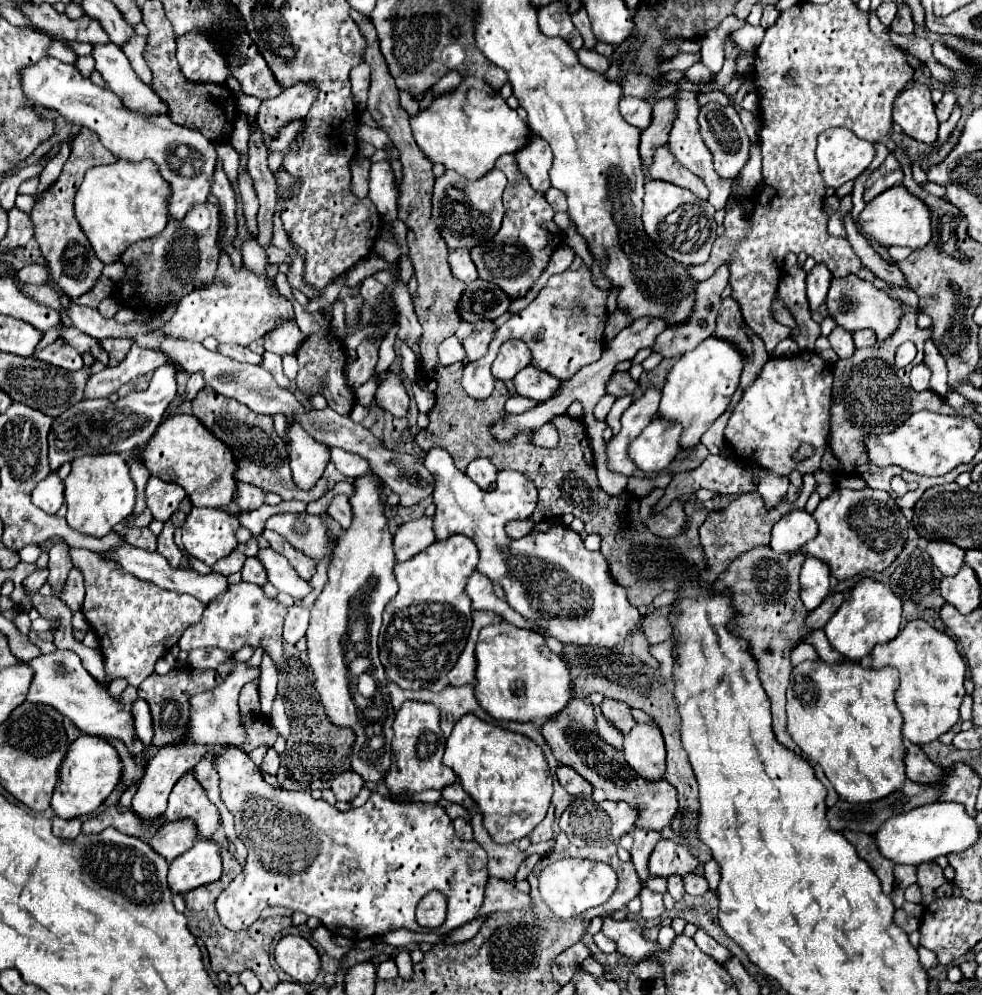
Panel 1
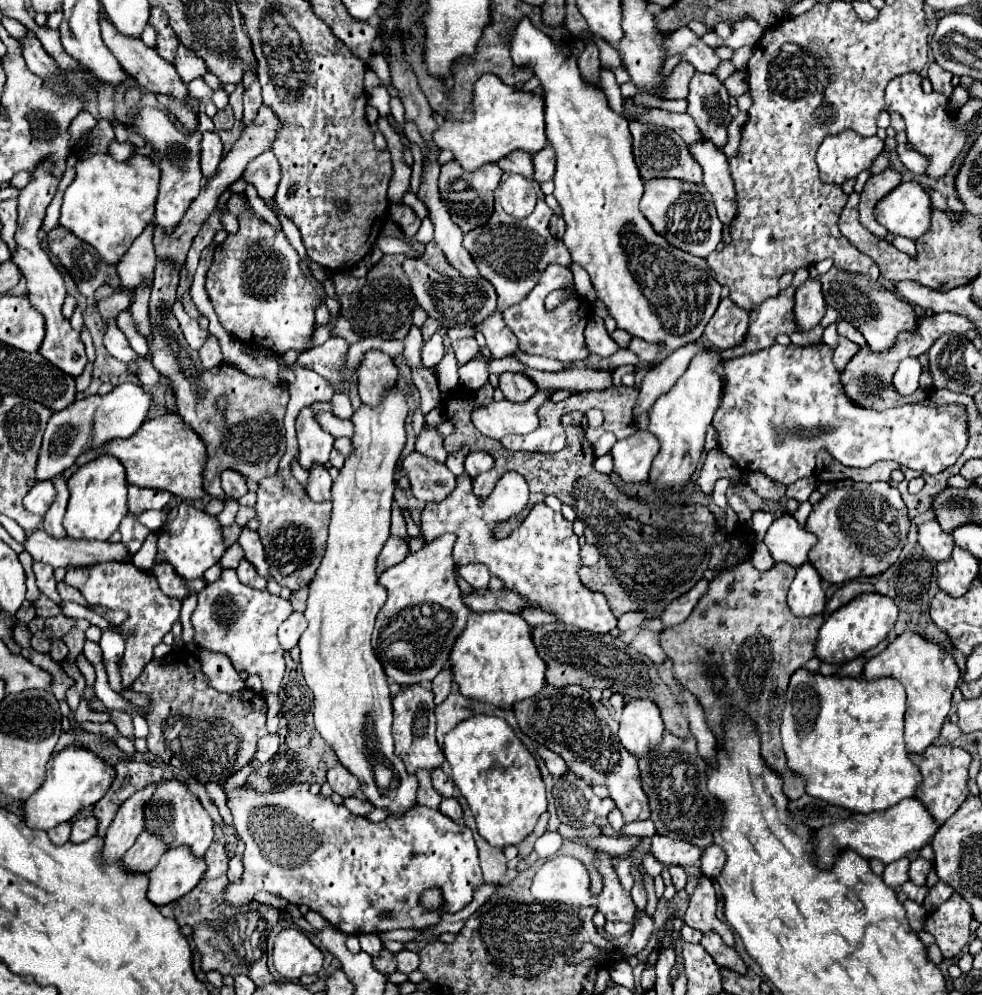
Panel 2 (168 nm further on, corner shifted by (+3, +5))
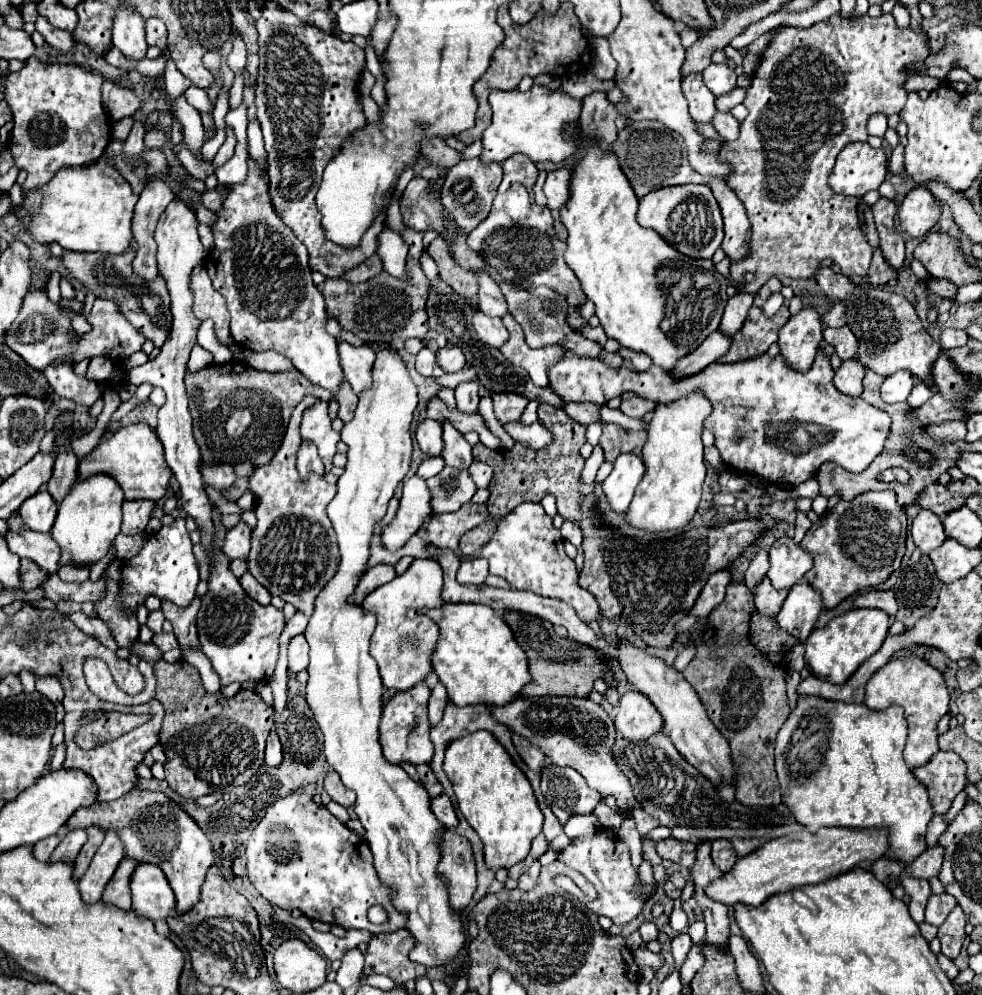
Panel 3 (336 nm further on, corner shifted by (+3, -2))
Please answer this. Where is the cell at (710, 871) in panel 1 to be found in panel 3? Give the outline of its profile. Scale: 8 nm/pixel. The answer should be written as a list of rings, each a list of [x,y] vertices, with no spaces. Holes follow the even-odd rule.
[[[714,839],[712,841],[712,863],[716,863],[716,867],[720,871],[728,871],[728,867],[732,863],[736,863],[736,851],[732,849],[732,845],[726,839]]]

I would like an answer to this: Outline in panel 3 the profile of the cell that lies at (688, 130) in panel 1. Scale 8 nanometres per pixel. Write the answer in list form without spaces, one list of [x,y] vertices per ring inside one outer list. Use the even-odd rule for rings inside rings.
[[[712,177],[708,181],[708,187],[716,195],[724,219],[722,249],[732,261],[742,259],[748,253],[748,241],[750,241],[750,221],[746,217],[744,203],[740,203],[738,195],[722,179]]]

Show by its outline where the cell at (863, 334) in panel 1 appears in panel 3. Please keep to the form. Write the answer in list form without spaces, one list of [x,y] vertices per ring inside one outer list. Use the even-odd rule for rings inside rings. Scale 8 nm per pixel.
[[[840,327],[840,329],[824,329],[824,343],[832,345],[836,349],[836,353],[840,355],[840,359],[852,359],[856,357],[858,351],[858,341],[854,337],[854,333],[848,327]]]

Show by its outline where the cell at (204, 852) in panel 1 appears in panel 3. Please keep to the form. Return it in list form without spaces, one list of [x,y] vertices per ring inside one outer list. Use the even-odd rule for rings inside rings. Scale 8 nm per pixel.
[[[154,863],[140,865],[130,881],[132,909],[146,919],[158,921],[174,915],[176,897],[166,875]]]

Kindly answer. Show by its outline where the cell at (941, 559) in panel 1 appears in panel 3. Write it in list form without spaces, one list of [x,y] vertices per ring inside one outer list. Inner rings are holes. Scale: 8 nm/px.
[[[922,509],[912,523],[912,539],[922,553],[930,553],[940,547],[940,543],[944,543],[944,539],[948,537],[944,533],[940,517],[928,509]]]

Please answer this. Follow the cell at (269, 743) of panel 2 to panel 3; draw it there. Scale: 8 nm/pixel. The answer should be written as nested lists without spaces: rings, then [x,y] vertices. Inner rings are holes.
[[[272,731],[268,741],[266,741],[266,751],[264,751],[264,765],[268,767],[276,767],[282,763],[282,747],[280,747],[280,739],[278,735]]]

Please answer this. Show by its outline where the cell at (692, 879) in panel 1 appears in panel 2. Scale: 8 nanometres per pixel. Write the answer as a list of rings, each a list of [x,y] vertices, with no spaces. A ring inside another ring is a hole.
[[[702,878],[690,898],[690,906],[684,914],[684,922],[694,930],[714,930],[722,936],[722,940],[734,948],[734,934],[730,926],[716,918],[716,892],[710,878]]]

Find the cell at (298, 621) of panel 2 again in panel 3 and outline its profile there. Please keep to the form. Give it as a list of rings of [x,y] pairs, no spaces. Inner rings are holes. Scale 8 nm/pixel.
[[[300,633],[290,639],[288,645],[288,669],[298,673],[308,667],[308,643],[306,637]]]

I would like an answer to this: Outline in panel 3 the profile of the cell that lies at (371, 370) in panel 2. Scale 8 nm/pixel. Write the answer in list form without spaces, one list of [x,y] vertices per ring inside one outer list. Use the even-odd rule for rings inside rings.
[[[346,341],[338,343],[338,353],[344,375],[350,381],[354,393],[366,391],[372,383],[372,363],[376,361],[376,353],[366,345],[354,347]]]

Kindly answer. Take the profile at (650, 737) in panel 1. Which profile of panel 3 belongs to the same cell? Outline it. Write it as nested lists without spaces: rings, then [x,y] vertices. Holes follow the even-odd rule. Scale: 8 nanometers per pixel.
[[[626,691],[618,703],[616,731],[618,737],[628,741],[648,739],[662,729],[662,717],[646,695]]]

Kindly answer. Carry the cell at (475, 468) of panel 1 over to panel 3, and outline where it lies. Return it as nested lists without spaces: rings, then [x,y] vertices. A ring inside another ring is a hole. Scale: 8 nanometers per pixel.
[[[474,461],[468,469],[472,481],[476,483],[476,487],[488,487],[490,479],[492,479],[492,467],[486,465],[486,463],[480,463],[480,461]]]

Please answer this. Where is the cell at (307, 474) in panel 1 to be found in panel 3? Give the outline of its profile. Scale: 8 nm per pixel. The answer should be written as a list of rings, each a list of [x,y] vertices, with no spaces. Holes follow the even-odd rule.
[[[318,401],[316,405],[304,411],[300,433],[302,433],[302,439],[308,439],[318,447],[318,453],[326,465],[326,471],[330,471],[332,457],[336,455],[336,445],[340,441],[340,433],[336,433],[330,425],[328,401]]]

